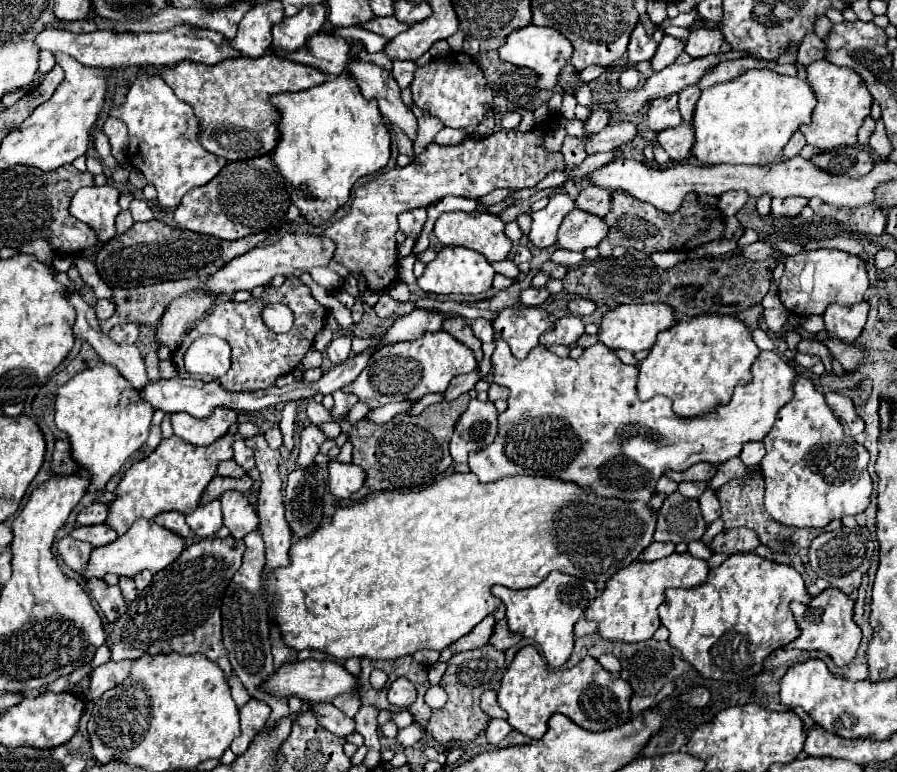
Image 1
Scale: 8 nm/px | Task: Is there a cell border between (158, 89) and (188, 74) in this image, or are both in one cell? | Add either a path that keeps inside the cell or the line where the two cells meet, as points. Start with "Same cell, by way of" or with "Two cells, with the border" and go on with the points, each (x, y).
Two cells, with the border (159, 74), (182, 102), (192, 106), (196, 116), (201, 120), (200, 140), (202, 146), (208, 152), (211, 152)

